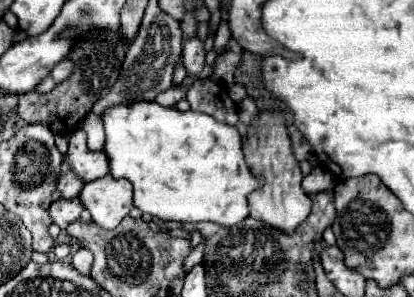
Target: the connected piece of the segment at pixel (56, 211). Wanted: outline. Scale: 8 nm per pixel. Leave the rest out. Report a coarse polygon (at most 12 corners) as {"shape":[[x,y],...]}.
{"shape":[[78,196],[52,202],[50,216],[64,230],[84,206]]}

